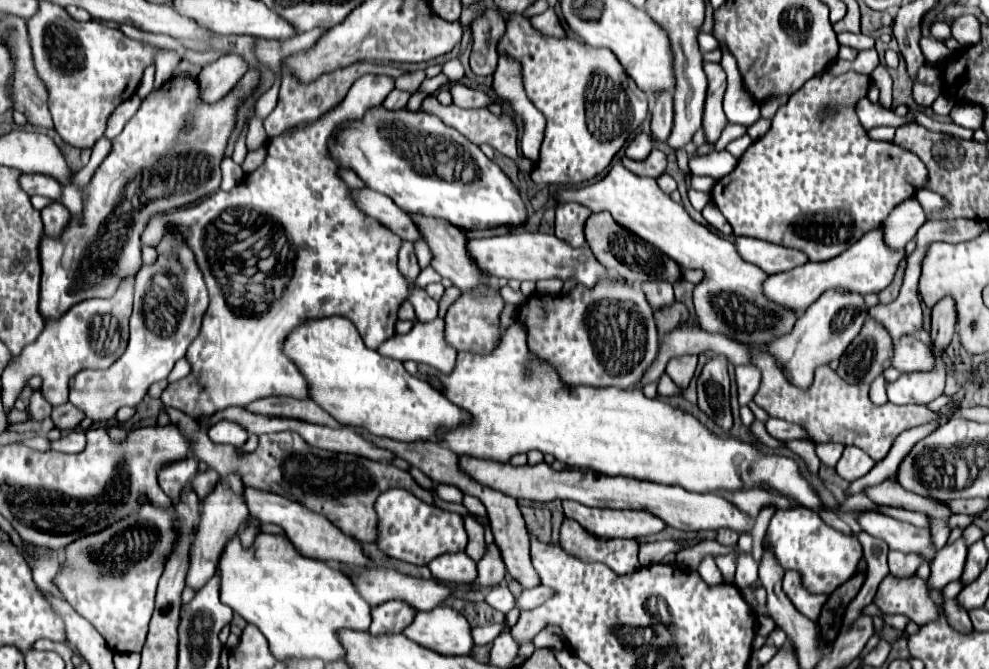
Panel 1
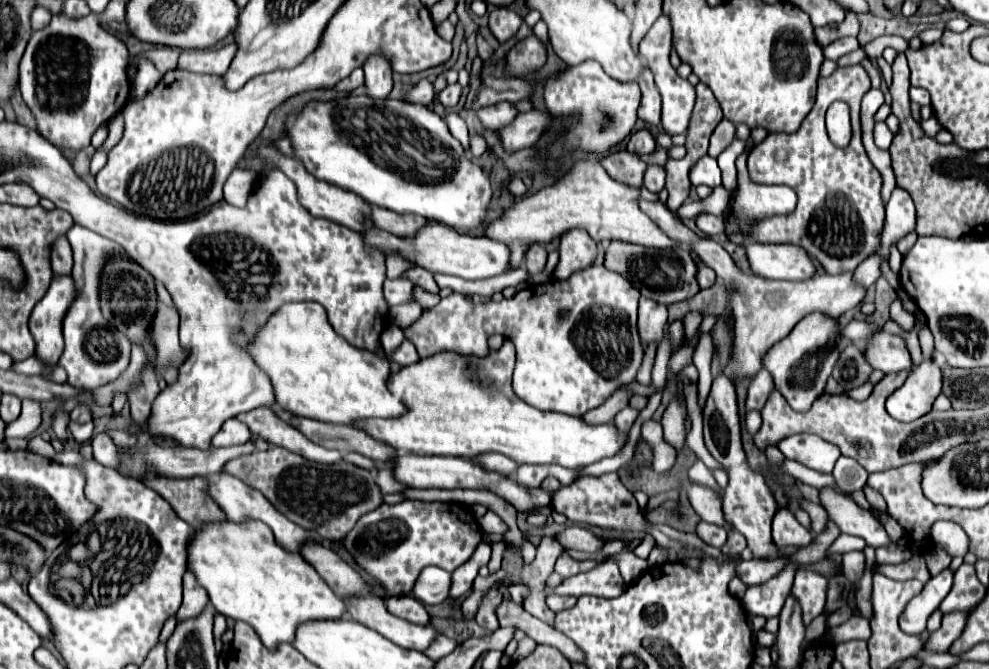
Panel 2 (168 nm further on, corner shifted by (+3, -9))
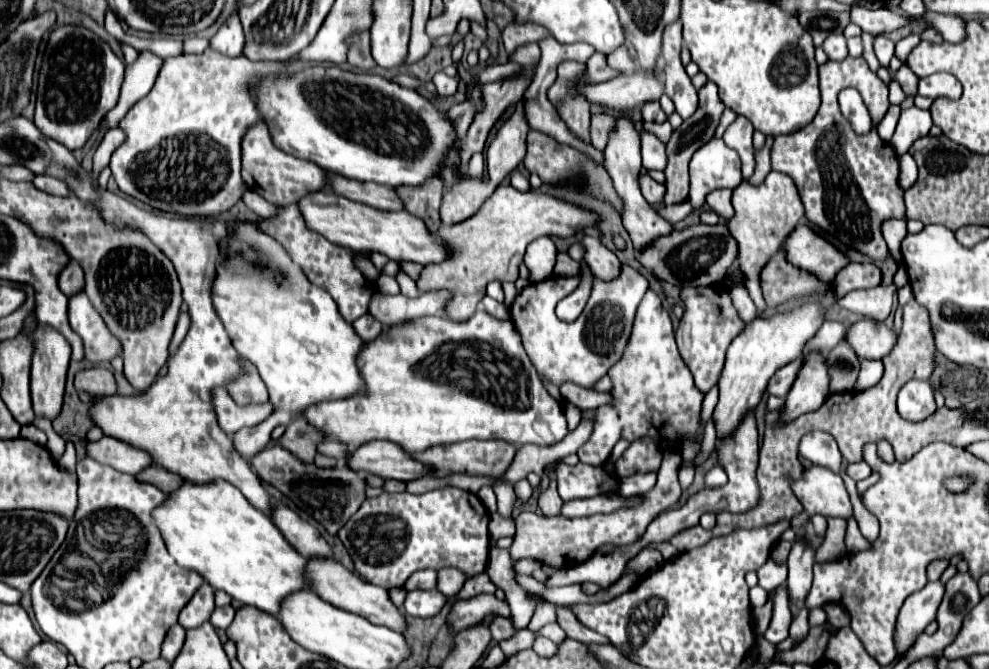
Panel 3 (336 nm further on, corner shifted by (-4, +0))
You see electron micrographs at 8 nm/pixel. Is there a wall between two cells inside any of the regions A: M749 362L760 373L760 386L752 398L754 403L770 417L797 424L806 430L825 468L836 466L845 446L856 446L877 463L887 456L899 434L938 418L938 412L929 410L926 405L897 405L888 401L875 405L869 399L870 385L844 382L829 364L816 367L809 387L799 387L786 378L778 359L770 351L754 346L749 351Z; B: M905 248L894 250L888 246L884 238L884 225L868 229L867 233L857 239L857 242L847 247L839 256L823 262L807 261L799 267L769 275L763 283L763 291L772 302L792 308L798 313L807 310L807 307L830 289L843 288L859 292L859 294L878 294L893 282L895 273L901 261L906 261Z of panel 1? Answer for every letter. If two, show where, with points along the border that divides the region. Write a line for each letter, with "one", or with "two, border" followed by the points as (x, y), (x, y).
A: two, border (814, 443), (834, 441), (844, 446)
B: one

